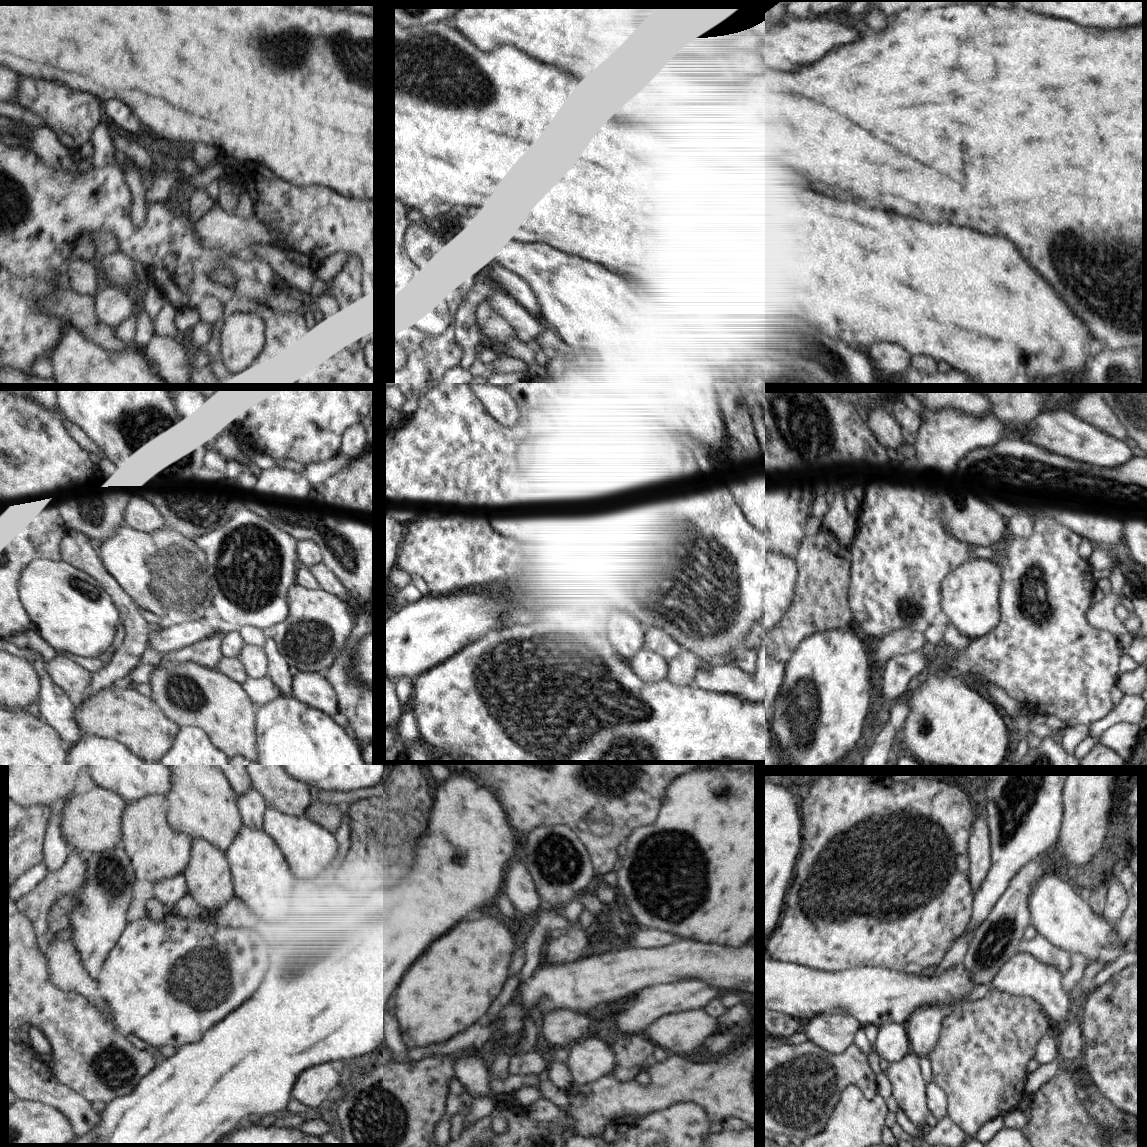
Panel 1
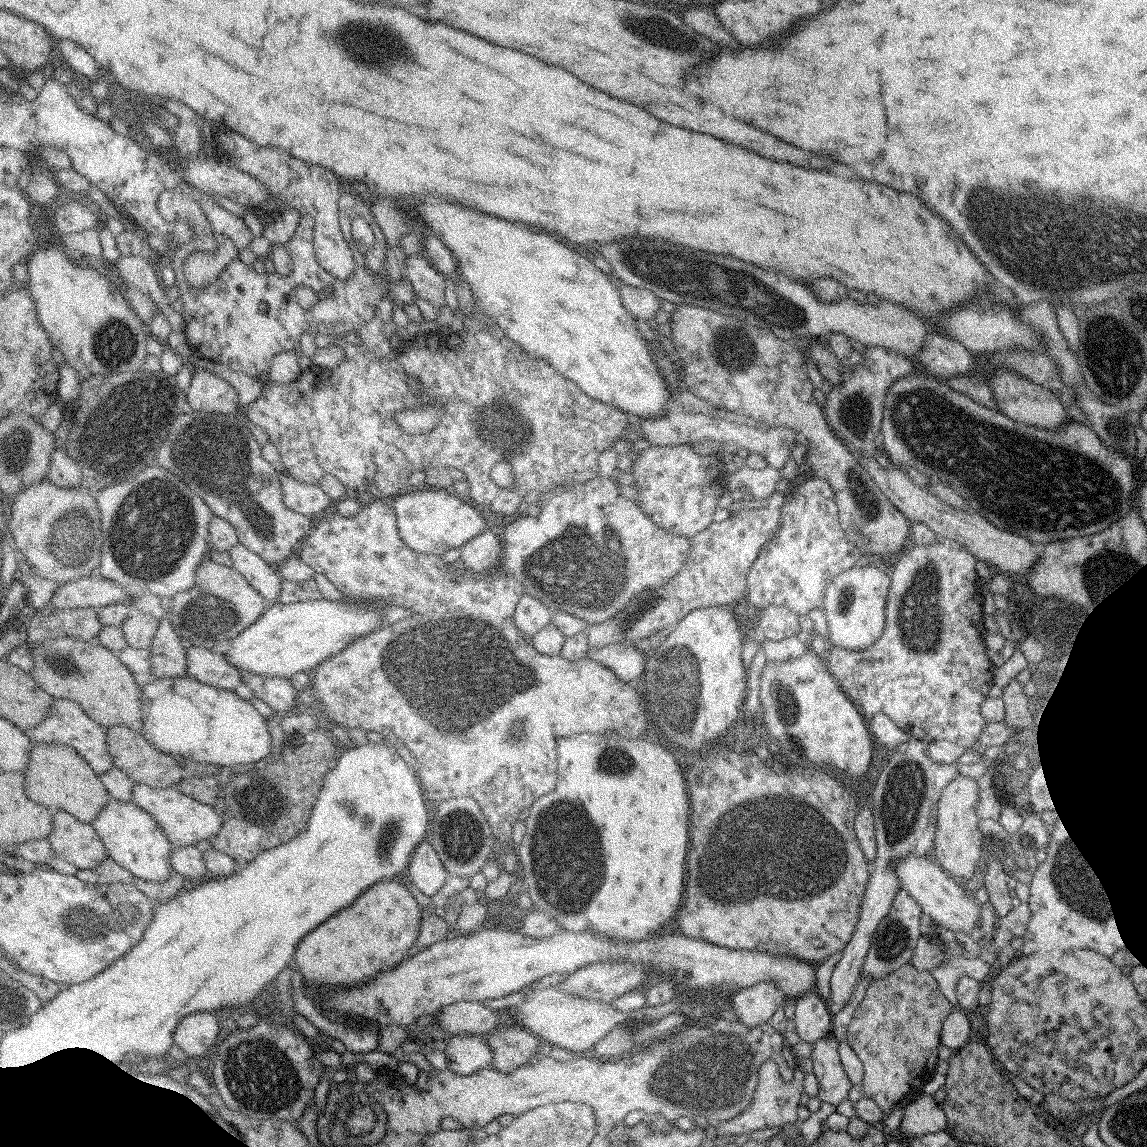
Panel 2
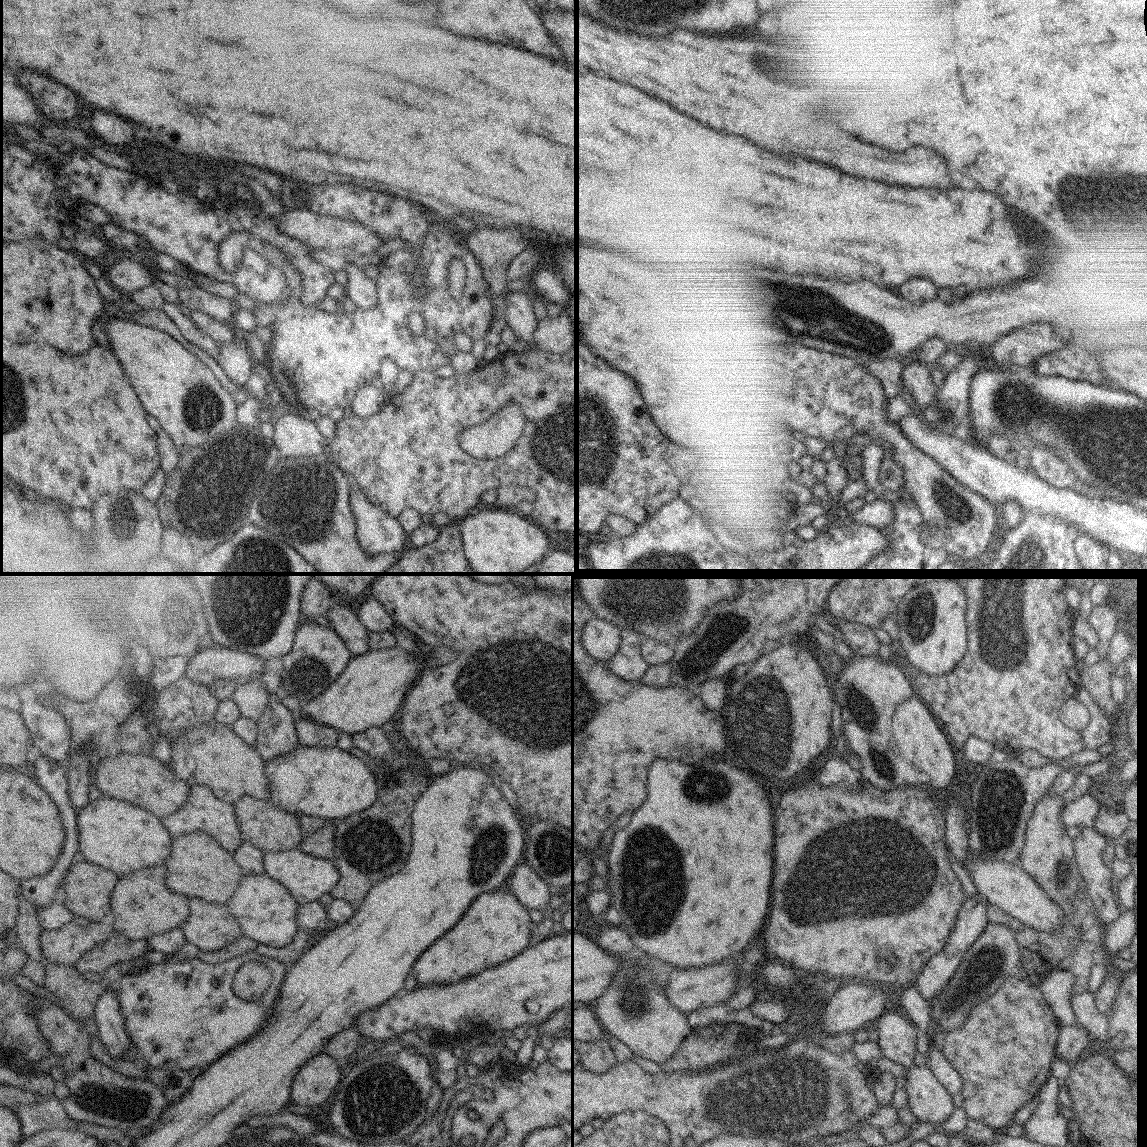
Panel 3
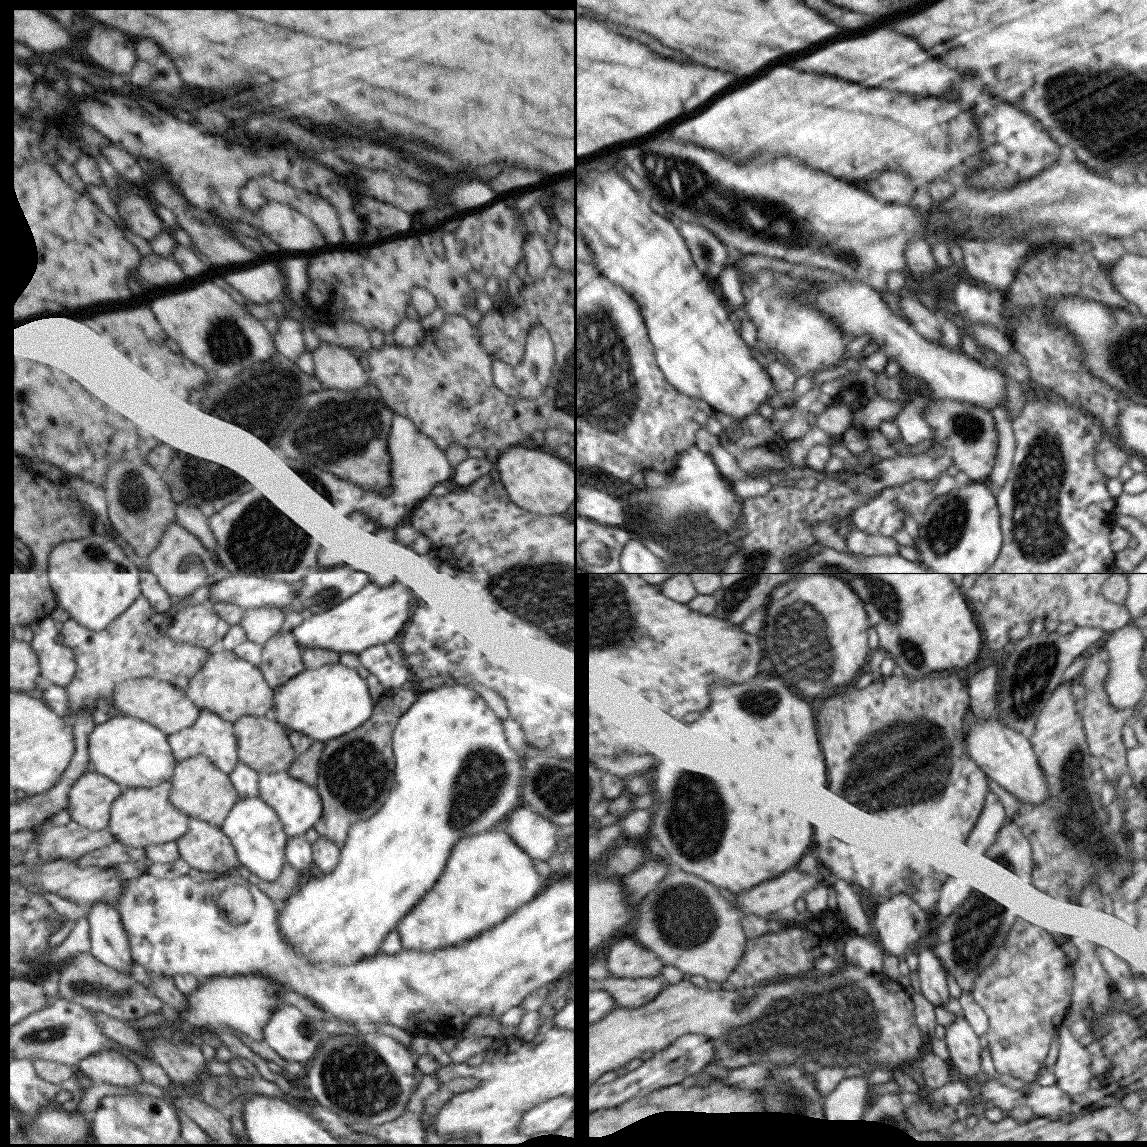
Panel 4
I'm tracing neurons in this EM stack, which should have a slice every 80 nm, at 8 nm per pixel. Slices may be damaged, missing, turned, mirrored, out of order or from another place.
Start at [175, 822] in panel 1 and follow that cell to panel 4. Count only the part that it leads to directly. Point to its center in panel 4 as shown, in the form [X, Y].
[197, 787]

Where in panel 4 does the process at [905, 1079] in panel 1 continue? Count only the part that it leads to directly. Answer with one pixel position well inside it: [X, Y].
[962, 1044]

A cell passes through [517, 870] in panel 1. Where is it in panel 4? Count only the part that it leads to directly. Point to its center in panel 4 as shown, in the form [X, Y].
[536, 832]

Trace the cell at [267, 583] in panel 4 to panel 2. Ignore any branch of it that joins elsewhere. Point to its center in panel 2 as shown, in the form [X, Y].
[86, 593]

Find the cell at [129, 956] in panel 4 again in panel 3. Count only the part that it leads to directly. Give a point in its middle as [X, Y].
[112, 1025]

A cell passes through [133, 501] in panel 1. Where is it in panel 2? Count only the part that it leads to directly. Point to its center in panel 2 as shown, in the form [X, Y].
[63, 470]

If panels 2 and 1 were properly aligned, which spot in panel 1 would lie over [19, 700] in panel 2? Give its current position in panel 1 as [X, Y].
[155, 732]

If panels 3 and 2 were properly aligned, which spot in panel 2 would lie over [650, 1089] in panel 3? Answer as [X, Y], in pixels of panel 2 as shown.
[568, 1081]

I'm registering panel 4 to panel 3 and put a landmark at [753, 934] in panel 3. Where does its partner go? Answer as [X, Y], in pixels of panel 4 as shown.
[799, 851]

